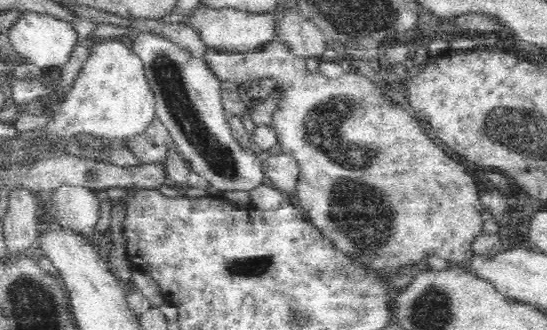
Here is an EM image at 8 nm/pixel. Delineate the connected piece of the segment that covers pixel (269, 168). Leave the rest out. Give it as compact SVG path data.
M280 153L276 156L266 155L264 161L264 174L271 181L272 187L287 193L296 190L299 170L295 158L287 153Z

